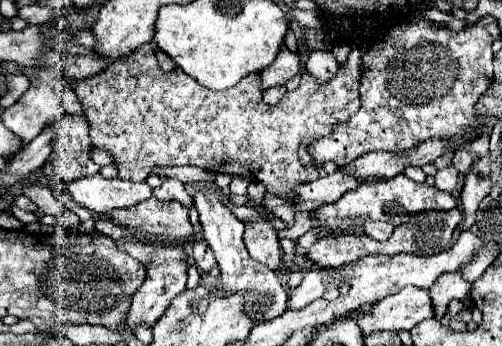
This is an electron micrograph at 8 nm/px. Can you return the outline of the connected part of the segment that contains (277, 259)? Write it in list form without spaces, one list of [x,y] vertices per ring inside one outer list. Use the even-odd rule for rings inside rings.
[[[223,196],[223,200],[227,202],[227,206],[231,208],[231,212],[245,222],[245,234],[243,234],[243,242],[247,246],[247,252],[251,254],[253,260],[269,266],[271,270],[279,270],[281,268],[281,254],[283,250],[279,248],[279,236],[277,230],[273,228],[273,224],[263,218],[253,204],[243,204],[243,206],[233,206],[227,196]]]

